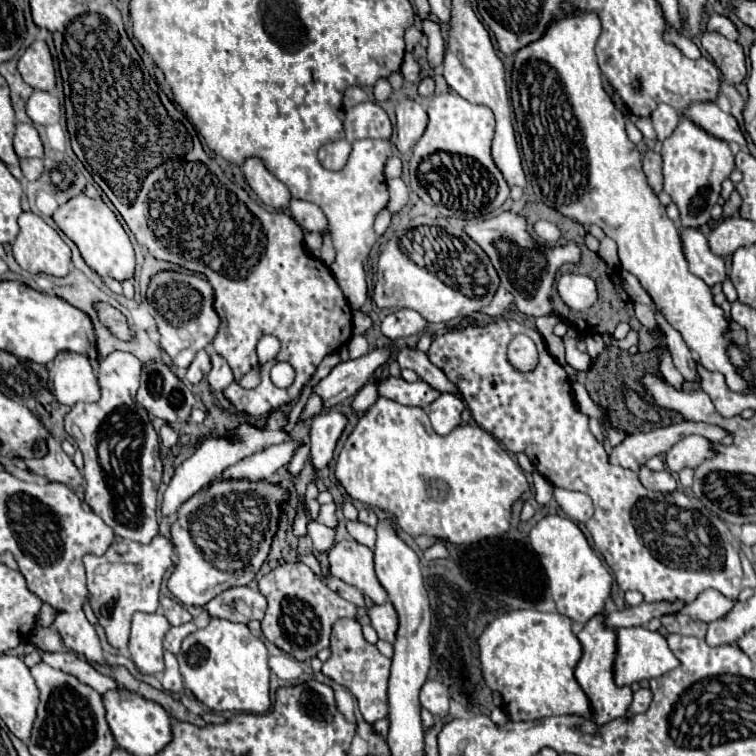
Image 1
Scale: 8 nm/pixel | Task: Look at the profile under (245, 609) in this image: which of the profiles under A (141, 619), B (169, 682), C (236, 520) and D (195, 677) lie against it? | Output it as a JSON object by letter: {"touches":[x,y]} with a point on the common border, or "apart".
{"A":"apart","B":"apart","C":{"touches":[225,590]},"D":{"touches":[229,620]}}

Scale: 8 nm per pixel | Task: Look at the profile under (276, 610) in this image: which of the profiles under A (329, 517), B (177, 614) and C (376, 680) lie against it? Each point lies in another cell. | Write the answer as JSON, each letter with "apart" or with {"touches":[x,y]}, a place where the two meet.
{"A":"apart","B":"apart","C":{"touches":[334,623]}}

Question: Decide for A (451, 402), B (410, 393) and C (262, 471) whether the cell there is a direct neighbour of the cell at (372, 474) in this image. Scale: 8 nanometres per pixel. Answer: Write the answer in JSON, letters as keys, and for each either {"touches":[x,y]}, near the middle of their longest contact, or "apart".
{"A":{"touches":[435,430]},"B":{"touches":[402,403]},"C":"apart"}

